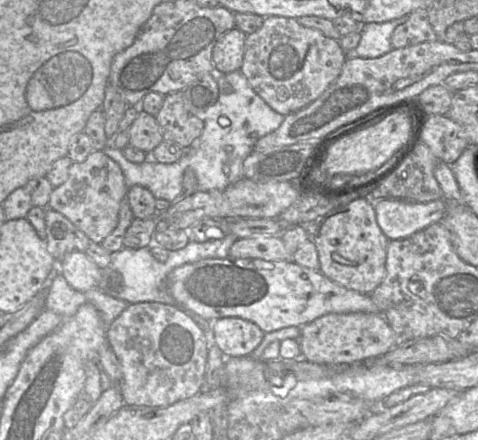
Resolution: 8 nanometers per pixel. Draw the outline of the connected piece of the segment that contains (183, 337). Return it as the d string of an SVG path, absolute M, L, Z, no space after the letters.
M159 302L130 304L106 328L106 341L121 365L122 378L118 388L125 404L165 407L203 391L210 339L189 312L179 306Z

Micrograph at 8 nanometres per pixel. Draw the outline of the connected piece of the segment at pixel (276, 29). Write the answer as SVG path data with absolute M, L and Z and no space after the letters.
M269 16L257 31L246 36L239 71L256 94L273 110L286 116L316 100L338 78L345 60L339 40L304 27L295 18Z

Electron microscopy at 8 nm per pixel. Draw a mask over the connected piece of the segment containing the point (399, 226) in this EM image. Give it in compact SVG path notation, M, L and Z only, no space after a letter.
M380 199L374 203L374 209L377 224L383 234L388 240L399 240L442 221L446 204L444 199L428 203Z

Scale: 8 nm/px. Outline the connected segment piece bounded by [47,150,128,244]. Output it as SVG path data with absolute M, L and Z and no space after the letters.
M93 150L83 162L72 162L67 180L60 186L53 188L47 207L64 215L91 241L101 244L117 226L120 204L126 197L127 189L120 166L103 151Z

